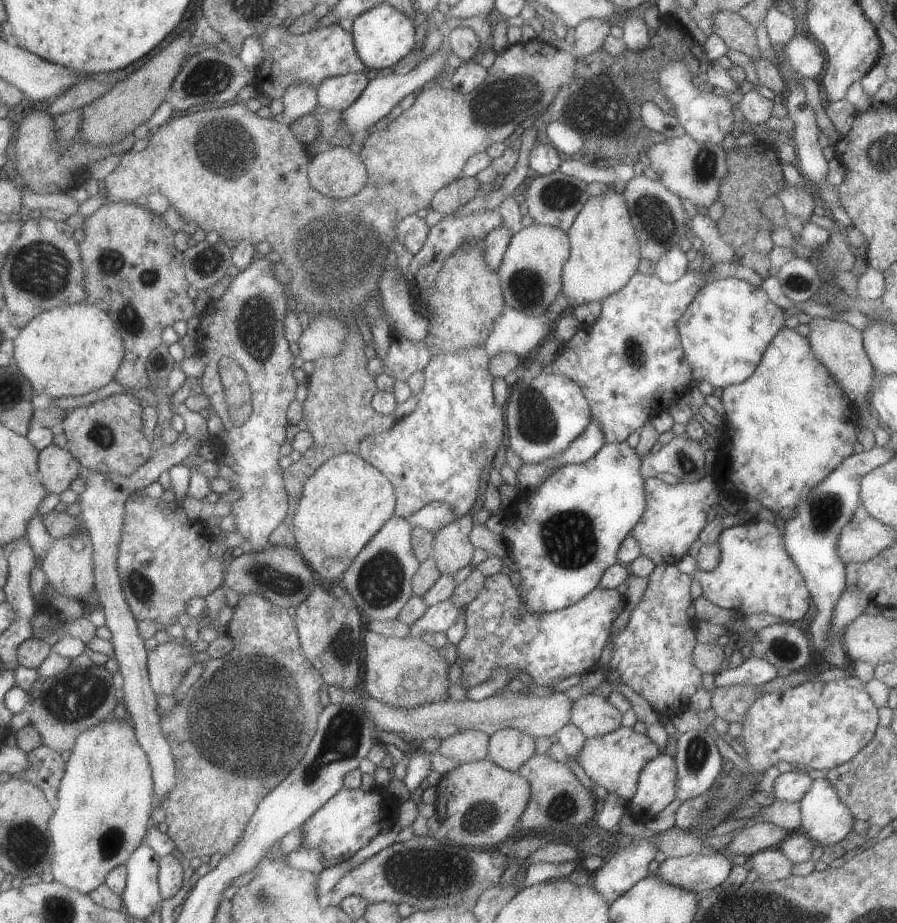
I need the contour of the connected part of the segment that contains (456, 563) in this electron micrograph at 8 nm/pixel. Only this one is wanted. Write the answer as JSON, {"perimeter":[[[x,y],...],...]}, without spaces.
{"perimeter":[[[465,513],[434,533],[431,556],[441,575],[453,576],[472,562],[474,547],[468,536],[472,525],[473,516]]]}

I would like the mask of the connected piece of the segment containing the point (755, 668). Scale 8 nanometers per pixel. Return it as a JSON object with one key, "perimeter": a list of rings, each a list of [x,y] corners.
{"perimeter":[[[750,657],[733,669],[720,669],[713,674],[714,686],[760,685],[776,677],[777,669],[766,660]]]}

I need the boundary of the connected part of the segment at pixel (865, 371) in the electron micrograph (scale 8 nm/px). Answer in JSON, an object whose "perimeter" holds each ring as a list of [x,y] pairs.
{"perimeter":[[[811,317],[808,322],[807,340],[813,354],[822,362],[827,372],[836,380],[845,396],[854,407],[867,403],[874,368],[866,355],[860,338],[860,331],[845,321]]]}

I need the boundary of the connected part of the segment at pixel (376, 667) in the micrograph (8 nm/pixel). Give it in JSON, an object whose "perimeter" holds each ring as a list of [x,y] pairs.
{"perimeter":[[[367,631],[363,637],[363,655],[365,663],[365,690],[377,700],[391,707],[410,709],[436,700],[446,699],[449,663],[435,647],[411,637],[384,637]]]}

